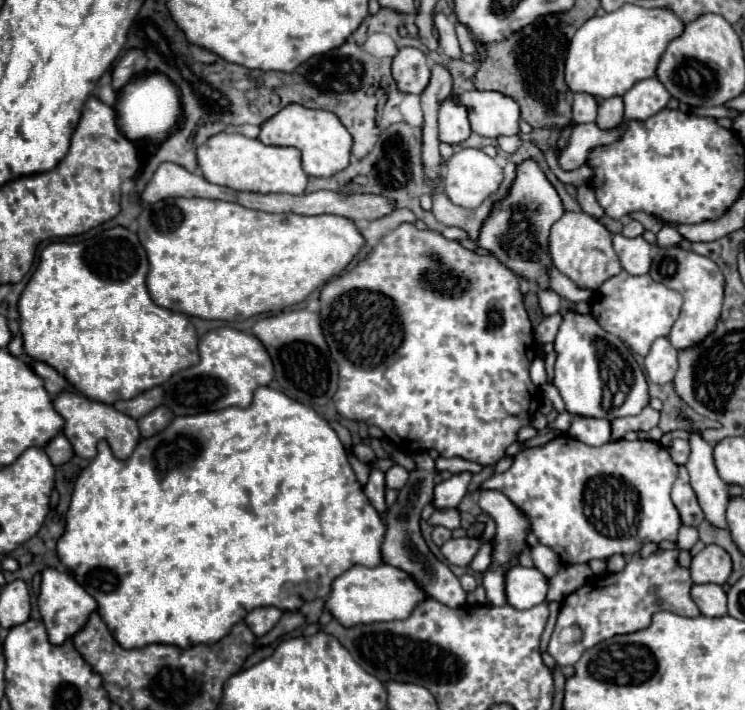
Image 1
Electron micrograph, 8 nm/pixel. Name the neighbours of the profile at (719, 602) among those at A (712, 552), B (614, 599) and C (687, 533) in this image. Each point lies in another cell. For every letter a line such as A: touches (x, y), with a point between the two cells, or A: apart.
A: touches (708, 582)
B: touches (693, 599)
C: apart

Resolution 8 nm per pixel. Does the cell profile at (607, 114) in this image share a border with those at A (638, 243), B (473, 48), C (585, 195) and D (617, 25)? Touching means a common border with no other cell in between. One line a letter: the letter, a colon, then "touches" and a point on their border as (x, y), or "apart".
A: apart
B: apart
C: apart
D: touches (611, 97)

